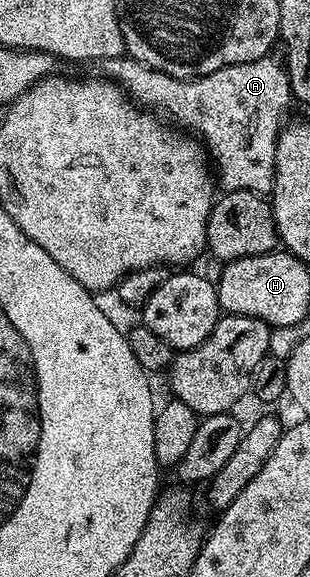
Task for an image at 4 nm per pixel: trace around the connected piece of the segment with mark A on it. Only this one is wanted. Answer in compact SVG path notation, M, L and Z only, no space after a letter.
M124 55L107 58L102 62L101 73L114 81L136 105L168 122L176 121L171 123L194 134L209 154L220 190L244 189L267 195L275 181L279 130L288 116L287 108L293 105L287 70L280 62L278 65L271 60L265 56L253 63L230 65L204 77L179 81L173 75L165 75L165 71L157 71Z

